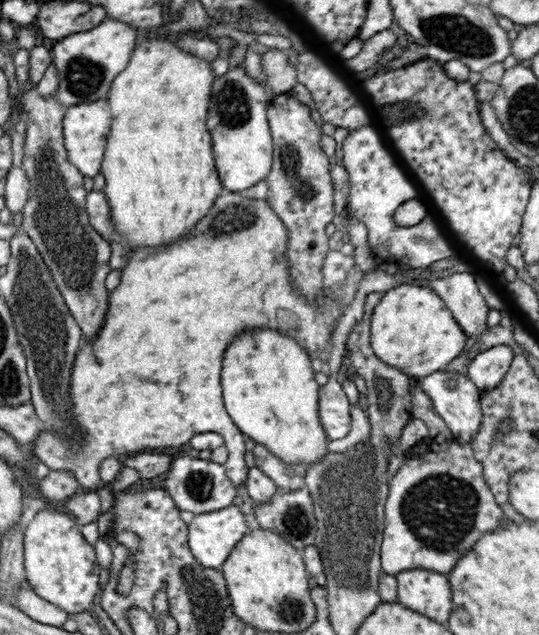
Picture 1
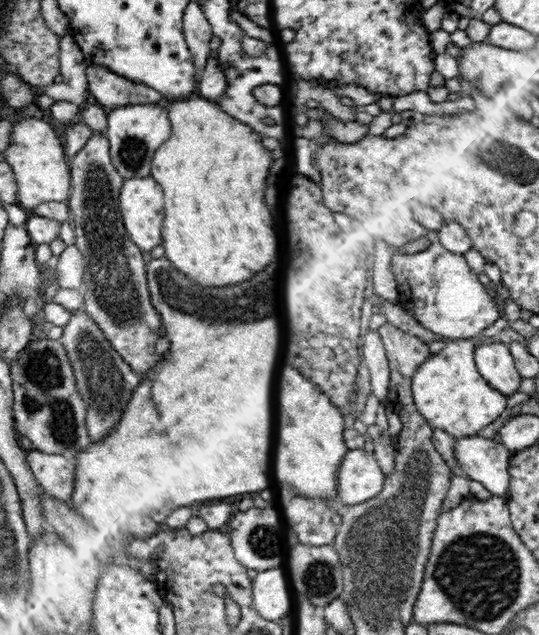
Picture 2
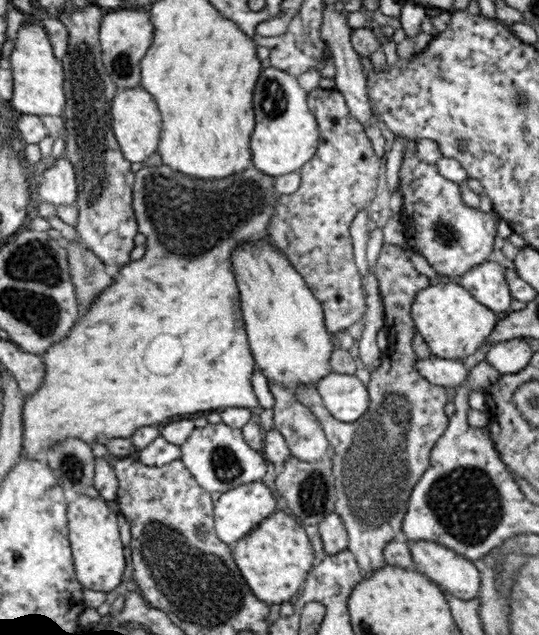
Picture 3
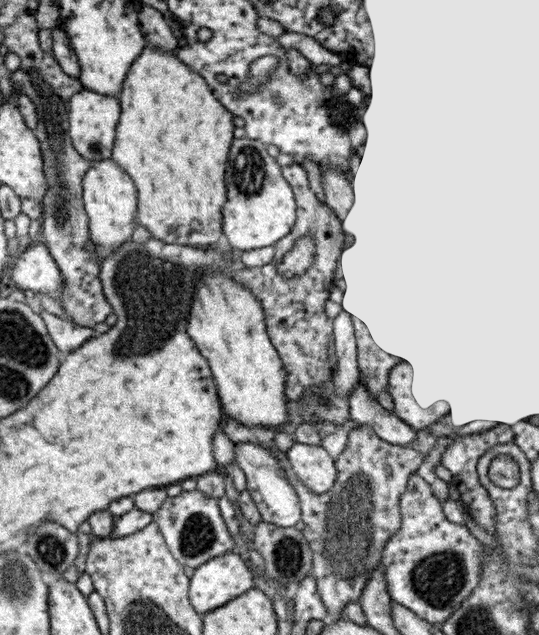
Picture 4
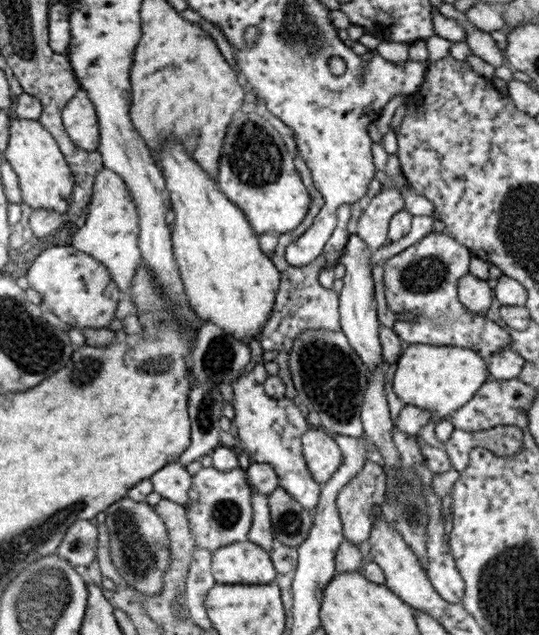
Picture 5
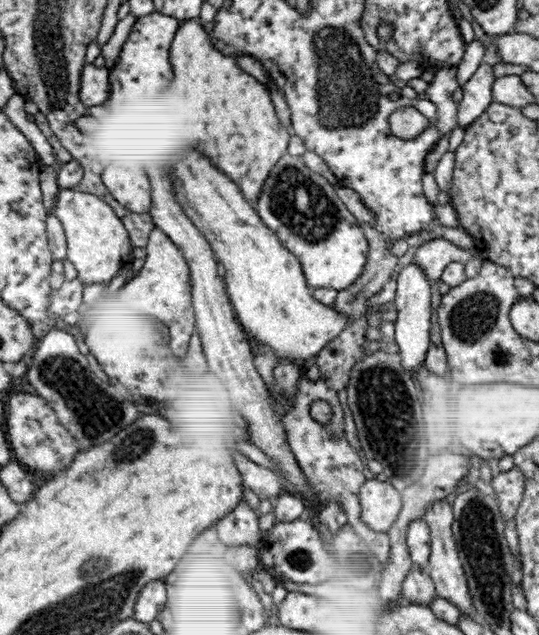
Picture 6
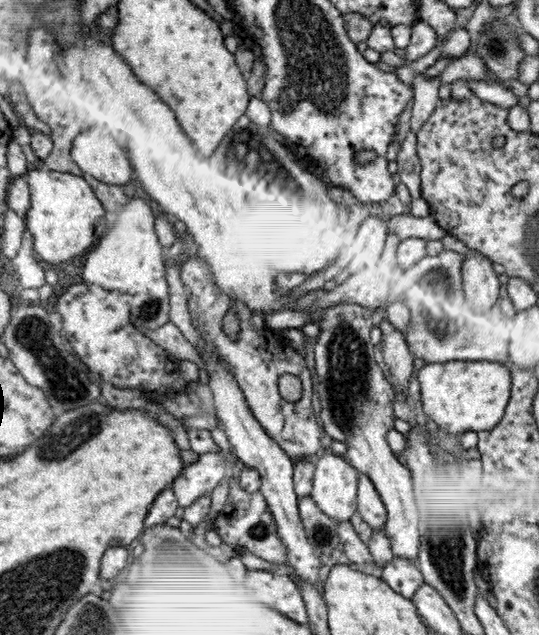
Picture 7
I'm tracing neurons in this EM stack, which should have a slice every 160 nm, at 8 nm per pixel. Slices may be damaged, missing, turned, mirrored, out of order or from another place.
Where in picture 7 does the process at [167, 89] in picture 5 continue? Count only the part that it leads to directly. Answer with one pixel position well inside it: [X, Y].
[166, 41]

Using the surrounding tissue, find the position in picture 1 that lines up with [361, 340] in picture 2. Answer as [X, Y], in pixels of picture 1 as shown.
[330, 286]

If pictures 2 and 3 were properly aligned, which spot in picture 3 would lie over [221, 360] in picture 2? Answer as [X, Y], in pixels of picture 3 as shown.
[193, 263]

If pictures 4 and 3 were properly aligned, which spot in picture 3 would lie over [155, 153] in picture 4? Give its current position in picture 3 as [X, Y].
[188, 85]

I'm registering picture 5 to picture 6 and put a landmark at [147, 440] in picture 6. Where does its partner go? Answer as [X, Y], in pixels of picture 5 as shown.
[91, 385]

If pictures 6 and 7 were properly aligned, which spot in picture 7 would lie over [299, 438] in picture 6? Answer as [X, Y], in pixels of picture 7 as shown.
[258, 410]

